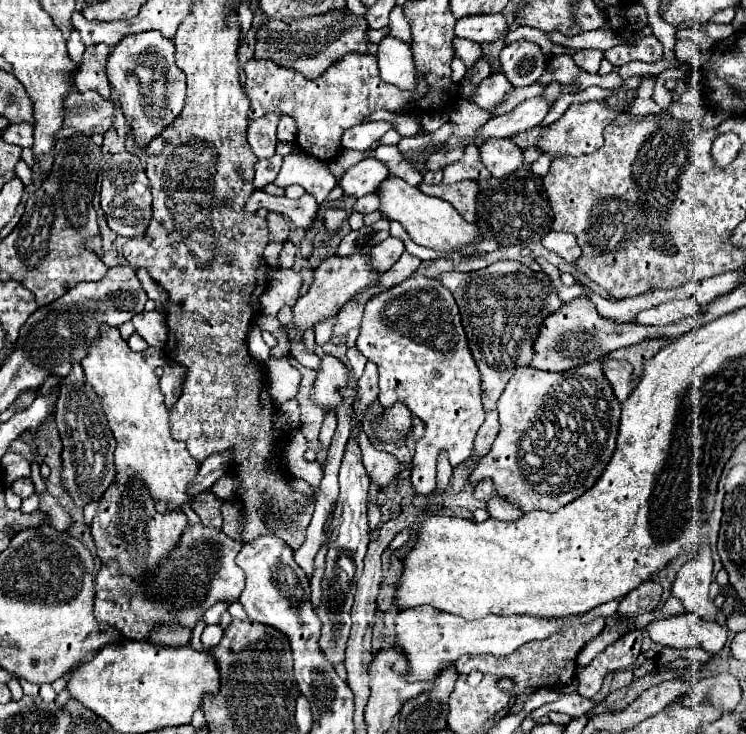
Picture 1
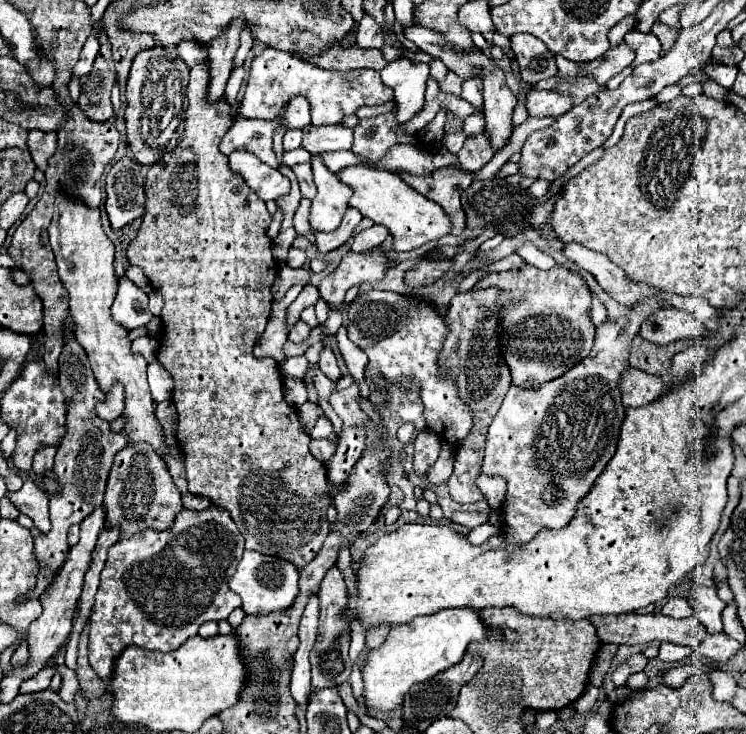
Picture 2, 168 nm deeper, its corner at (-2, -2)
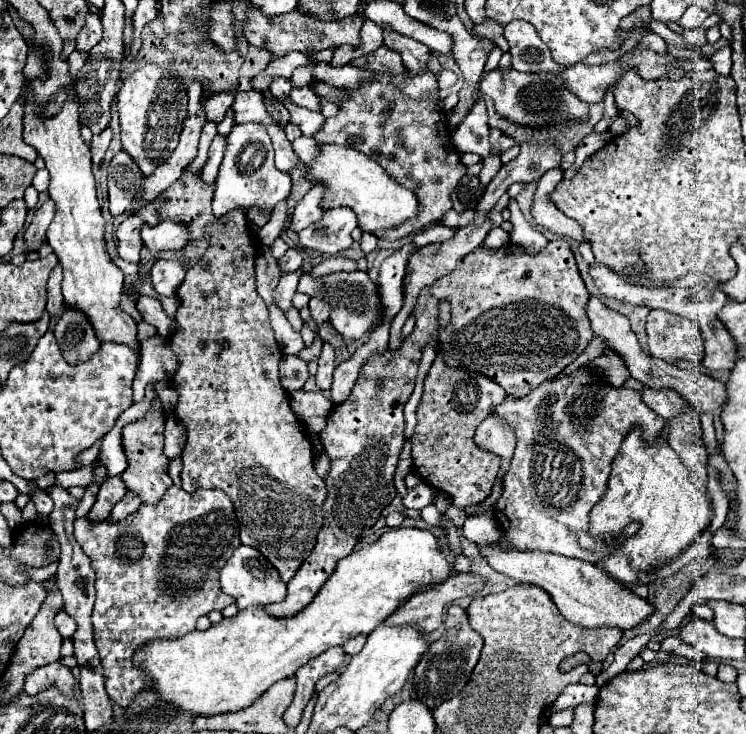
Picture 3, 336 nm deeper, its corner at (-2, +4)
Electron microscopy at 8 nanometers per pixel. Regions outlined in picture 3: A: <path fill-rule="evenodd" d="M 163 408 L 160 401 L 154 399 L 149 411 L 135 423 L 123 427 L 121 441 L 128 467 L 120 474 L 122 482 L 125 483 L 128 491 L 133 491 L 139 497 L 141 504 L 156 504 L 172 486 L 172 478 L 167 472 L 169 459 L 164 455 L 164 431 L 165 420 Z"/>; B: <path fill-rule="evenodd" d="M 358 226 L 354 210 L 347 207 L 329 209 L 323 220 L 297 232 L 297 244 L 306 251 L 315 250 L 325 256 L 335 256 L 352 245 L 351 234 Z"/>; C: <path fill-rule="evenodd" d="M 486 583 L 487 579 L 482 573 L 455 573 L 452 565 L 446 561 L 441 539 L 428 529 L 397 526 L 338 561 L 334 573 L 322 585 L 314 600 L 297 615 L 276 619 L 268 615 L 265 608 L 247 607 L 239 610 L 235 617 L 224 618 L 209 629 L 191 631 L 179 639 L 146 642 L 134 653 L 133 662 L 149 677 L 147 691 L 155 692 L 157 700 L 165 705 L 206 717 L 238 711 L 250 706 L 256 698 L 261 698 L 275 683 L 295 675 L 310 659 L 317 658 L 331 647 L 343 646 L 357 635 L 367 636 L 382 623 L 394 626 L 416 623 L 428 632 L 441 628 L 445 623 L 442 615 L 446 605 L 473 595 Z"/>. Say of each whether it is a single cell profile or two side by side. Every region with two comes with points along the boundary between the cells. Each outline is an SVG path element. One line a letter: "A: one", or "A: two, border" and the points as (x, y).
A: one
B: one
C: two, border (454, 574), (444, 581), (421, 589), (412, 595), (385, 622)

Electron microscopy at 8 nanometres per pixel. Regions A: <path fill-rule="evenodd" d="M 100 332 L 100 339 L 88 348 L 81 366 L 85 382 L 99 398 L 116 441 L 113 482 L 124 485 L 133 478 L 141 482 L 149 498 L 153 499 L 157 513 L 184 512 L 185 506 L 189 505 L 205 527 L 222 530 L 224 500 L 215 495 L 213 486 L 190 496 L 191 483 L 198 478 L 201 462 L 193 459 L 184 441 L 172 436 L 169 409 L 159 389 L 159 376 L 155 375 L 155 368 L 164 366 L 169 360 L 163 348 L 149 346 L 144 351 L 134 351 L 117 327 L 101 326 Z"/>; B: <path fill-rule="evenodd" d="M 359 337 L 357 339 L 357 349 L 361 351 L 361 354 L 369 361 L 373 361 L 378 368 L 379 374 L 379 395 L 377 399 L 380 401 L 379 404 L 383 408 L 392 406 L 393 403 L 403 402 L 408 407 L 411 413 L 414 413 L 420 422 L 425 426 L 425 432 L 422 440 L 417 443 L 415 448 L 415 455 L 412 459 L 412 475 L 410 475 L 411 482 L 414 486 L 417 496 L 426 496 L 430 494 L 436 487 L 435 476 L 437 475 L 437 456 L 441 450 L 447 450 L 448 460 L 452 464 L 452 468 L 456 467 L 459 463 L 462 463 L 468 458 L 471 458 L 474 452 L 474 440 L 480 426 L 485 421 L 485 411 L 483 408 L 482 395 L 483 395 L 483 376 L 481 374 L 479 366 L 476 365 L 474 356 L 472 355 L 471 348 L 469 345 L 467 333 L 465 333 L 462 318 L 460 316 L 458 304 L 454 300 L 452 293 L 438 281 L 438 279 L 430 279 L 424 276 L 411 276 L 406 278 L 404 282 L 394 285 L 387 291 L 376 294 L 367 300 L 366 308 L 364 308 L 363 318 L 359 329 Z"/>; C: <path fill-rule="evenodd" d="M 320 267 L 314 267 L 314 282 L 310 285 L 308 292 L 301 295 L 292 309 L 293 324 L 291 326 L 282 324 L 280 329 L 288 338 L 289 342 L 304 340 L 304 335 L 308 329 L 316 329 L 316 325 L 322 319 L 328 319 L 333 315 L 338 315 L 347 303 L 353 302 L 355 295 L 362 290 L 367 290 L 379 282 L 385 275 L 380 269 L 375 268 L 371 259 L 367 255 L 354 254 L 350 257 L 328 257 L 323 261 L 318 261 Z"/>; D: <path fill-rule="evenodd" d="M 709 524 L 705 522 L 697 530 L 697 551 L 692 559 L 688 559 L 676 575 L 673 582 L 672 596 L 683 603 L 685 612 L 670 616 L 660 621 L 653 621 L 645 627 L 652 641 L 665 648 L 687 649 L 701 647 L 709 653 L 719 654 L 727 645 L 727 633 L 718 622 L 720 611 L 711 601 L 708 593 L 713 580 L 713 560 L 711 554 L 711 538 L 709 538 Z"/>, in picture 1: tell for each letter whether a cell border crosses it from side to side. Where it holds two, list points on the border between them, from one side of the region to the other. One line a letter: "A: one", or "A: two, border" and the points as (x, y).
A: one
B: one
C: one
D: two, border (685, 612), (692, 612), (705, 620), (717, 621)

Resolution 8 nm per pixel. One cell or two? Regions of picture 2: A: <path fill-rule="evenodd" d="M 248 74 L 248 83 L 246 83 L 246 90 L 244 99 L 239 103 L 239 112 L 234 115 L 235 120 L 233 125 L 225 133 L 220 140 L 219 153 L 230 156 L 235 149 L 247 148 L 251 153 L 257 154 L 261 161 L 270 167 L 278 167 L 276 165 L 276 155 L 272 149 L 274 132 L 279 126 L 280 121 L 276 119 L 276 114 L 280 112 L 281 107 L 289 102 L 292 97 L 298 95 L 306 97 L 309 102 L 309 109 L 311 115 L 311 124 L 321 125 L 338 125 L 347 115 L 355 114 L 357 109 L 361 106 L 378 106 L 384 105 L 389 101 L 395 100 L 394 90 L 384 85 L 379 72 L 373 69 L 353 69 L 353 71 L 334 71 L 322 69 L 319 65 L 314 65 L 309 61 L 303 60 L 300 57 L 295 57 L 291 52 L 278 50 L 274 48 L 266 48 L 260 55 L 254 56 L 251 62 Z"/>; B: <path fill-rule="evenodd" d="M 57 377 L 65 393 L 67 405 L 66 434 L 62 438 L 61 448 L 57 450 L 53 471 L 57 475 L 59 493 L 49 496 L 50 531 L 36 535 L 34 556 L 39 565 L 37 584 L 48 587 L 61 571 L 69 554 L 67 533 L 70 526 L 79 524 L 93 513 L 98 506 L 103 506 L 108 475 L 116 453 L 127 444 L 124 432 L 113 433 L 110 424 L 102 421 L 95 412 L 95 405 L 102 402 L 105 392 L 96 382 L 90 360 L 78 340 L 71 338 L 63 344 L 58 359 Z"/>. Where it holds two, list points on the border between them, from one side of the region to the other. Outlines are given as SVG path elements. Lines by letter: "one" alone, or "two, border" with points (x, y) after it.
A: two, border (238, 113), (248, 118), (275, 119)
B: one

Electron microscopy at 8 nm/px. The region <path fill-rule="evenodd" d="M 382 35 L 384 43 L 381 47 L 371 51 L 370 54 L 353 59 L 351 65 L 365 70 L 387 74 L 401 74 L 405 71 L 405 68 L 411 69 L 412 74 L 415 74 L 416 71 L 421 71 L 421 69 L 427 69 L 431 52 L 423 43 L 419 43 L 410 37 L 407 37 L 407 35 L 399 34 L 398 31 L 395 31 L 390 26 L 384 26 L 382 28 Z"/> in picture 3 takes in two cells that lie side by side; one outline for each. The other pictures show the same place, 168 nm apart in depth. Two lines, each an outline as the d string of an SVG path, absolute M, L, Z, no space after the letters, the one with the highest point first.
M390 26L382 28L382 35L383 45L397 51L401 55L405 68L411 69L412 74L421 71L421 69L427 69L431 52L423 43L419 43L407 35L399 34Z
M381 45L370 54L353 59L351 65L377 73L401 74L405 71L404 62L397 51Z

